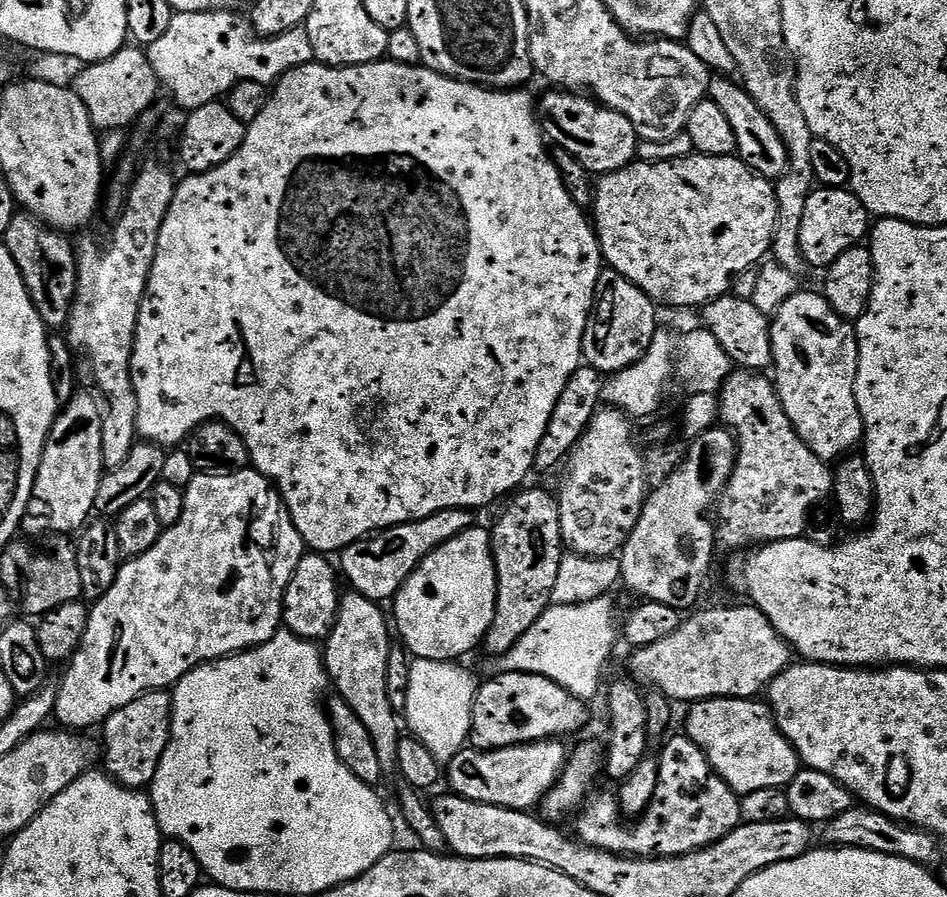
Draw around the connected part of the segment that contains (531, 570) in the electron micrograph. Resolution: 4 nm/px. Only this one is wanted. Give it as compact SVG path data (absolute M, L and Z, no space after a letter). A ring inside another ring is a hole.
M527 488L517 491L507 501L508 509L490 528L498 598L494 622L490 622L482 648L492 658L505 656L514 642L518 642L518 638L522 638L522 634L526 634L526 630L530 630L530 626L534 626L534 622L538 622L538 618L542 618L544 611L550 607L559 564L566 555L564 539L560 537L559 499L544 488Z

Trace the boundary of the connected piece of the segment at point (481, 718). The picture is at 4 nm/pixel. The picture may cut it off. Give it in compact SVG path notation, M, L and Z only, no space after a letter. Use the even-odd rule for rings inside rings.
M501 672L493 675L493 680L488 680L479 685L476 689L476 700L472 704L472 734L470 737L471 747L477 750L491 750L493 748L509 748L515 744L534 744L537 740L551 740L553 738L564 738L567 732L576 732L588 720L589 705L578 699L570 690L558 686L558 682L550 682L550 678L538 674L526 674L525 672Z

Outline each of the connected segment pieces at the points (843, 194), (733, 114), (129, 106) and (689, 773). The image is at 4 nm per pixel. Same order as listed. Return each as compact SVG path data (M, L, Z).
M813 187L806 198L806 210L802 210L802 226L798 229L798 246L802 250L805 262L809 269L827 270L837 258L846 254L846 250L863 245L870 232L870 213L866 206L856 196L855 192L848 188L821 188Z
M712 78L708 81L707 99L713 100L722 114L726 114L726 119L734 129L736 139L735 155L743 162L751 172L758 176L765 176L768 181L775 182L788 171L788 151L770 118L758 110L754 98L735 79L732 78Z
M125 46L105 60L99 60L96 64L90 64L79 69L81 72L76 76L74 91L78 98L82 98L82 106L92 119L92 127L97 130L124 130L127 124L135 125L142 113L149 111L156 100L156 95L162 92L160 80L154 74L154 66L150 66L147 51L140 46Z
M680 734L673 740L672 738L673 736L663 745L664 753L659 753L658 756L658 790L654 790L654 798L644 815L633 823L636 825L631 828L624 824L628 822L620 811L620 802L615 795L592 794L575 817L576 840L588 848L633 858L681 856L700 848L709 848L714 842L718 842L718 838L741 824L740 797L713 770L706 754L702 754L702 750L698 750L698 746L694 746L687 735Z

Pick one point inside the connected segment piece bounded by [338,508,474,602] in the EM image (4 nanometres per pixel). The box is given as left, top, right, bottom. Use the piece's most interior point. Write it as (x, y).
(377, 566)

